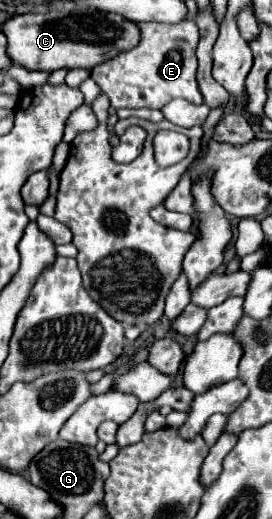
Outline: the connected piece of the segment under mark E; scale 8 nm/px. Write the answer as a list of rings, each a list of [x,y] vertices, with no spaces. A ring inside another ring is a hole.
[[[185,20],[185,24],[159,24],[159,22],[139,22],[141,28],[141,42],[137,48],[129,52],[117,54],[113,60],[107,60],[91,70],[91,78],[97,82],[101,92],[105,92],[111,100],[111,106],[115,110],[119,108],[163,108],[175,98],[185,98],[191,104],[201,104],[203,96],[197,88],[195,72],[197,72],[197,58],[195,48],[199,40],[199,32],[193,20]]]

